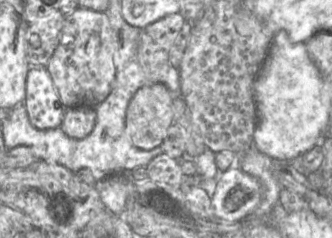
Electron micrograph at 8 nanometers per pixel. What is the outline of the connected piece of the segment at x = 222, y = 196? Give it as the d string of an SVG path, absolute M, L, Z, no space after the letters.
M238 165L218 175L211 203L219 219L242 222L254 213L260 202L260 184Z

